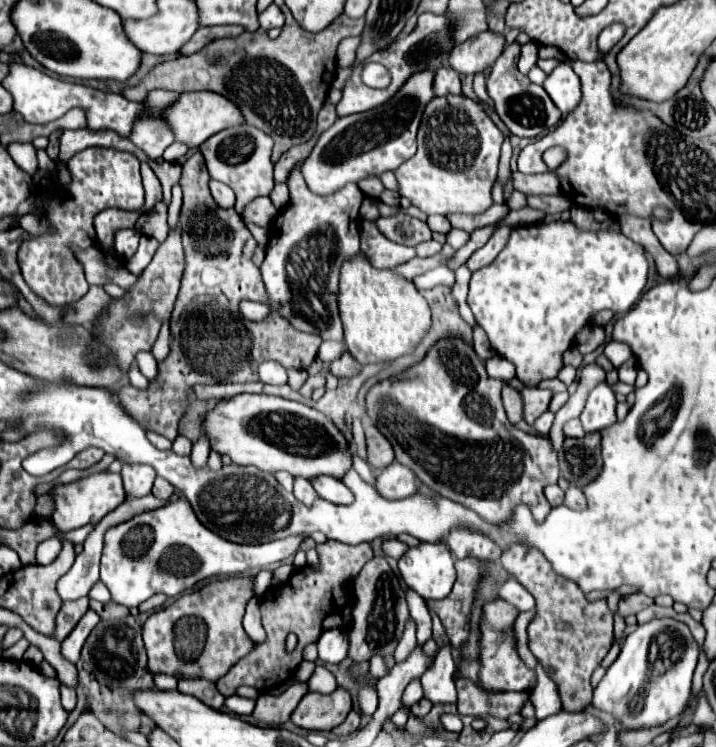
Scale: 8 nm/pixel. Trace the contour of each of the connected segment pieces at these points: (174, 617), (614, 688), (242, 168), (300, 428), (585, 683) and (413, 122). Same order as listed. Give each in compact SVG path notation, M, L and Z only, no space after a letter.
M226 578L184 594L168 608L152 614L142 628L148 670L174 678L204 678L216 682L254 646L242 628L244 608L250 598L252 578Z
M652 618L650 622L638 624L638 628L628 634L622 644L622 650L614 664L608 668L606 676L594 690L592 706L616 716L622 722L622 728L642 728L642 726L658 726L666 720L678 716L688 702L692 674L698 662L700 646L696 644L690 628L676 618Z
M240 124L240 126L232 126L232 128L226 128L214 136L210 136L202 146L202 154L206 158L206 166L208 166L208 172L210 172L210 178L218 180L218 182L224 182L228 184L234 194L236 194L236 204L234 204L234 210L242 216L242 220L246 222L248 230L252 233L255 240L260 246L267 246L269 241L269 234L266 229L259 228L256 224L248 222L244 218L244 210L246 206L258 198L258 196L266 196L272 192L274 188L274 178L272 178L272 170L274 170L274 164L272 164L272 148L274 148L274 140L270 140L270 136L266 132L262 132L260 128L256 126L250 126L250 124Z
M238 394L222 400L204 418L204 430L218 454L228 454L240 466L256 466L264 472L286 470L292 476L316 478L322 474L338 480L352 468L352 450L338 426L320 410L266 394Z
M514 546L500 558L504 570L522 582L526 590L536 598L536 618L528 626L530 650L542 662L542 666L552 666L556 672L552 680L558 684L562 710L580 712L590 706L592 686L590 676L600 666L602 658L608 654L614 634L612 634L612 612L606 600L588 602L584 592L572 580L554 572L552 564L544 556L526 546Z
M436 70L414 72L402 84L402 88L388 102L384 102L382 106L378 106L374 110L368 110L368 112L362 112L362 114L350 114L350 116L338 118L334 122L334 126L328 128L320 136L312 154L302 164L302 174L304 174L304 180L306 180L308 188L312 192L318 192L318 194L330 194L330 192L336 192L338 188L342 188L342 184L358 182L366 176L380 176L386 170L396 170L402 162L412 158L416 154L416 130L420 126L422 112L424 112L426 104L434 98L434 74L436 74Z

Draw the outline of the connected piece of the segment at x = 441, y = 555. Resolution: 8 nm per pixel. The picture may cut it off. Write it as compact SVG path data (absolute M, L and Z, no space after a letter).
M426 544L410 548L398 560L400 574L408 588L418 592L426 602L442 600L450 594L456 580L454 560L446 544Z

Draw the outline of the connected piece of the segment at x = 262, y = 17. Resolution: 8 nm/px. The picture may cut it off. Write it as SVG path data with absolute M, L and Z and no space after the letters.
M270 4L262 14L258 14L258 22L260 22L260 28L264 28L264 30L282 28L284 14L280 12L280 8L276 4Z

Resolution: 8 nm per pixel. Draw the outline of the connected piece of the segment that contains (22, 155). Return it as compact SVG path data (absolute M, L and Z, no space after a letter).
M10 144L8 154L12 160L30 176L38 170L38 160L36 160L36 148L32 144Z

